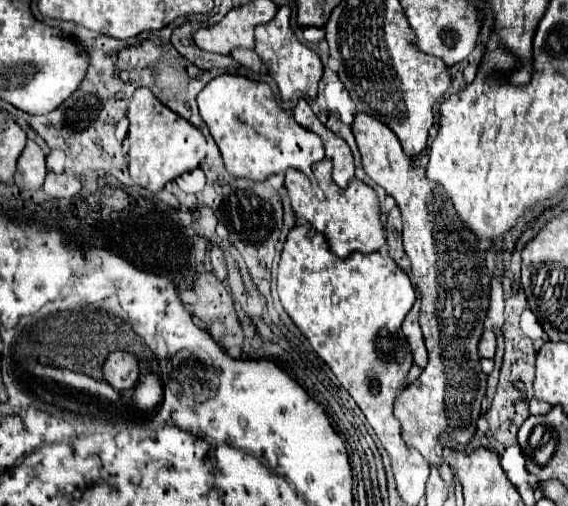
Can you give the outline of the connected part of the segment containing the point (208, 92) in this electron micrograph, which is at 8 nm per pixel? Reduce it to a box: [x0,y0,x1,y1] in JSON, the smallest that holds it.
[198,75,324,181]

